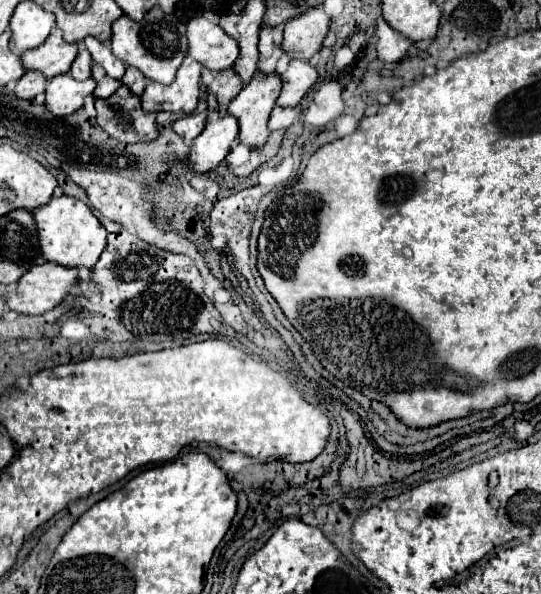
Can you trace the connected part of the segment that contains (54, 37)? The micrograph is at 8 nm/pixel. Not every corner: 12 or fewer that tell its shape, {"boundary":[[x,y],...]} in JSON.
{"boundary":[[56,27],[36,51],[20,59],[48,79],[68,73],[78,45]]}

